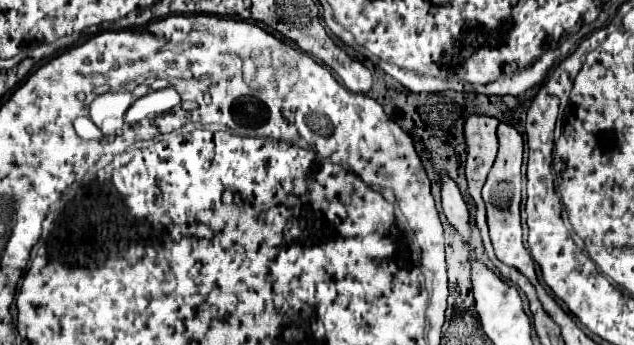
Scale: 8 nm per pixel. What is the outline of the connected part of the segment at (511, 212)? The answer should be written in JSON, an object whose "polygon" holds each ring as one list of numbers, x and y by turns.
{"polygon":[[500,124,498,126,498,140,500,140,500,150,498,158,488,174,488,180,482,188,482,198,488,208,488,226,490,226,490,238,496,250,496,256,500,262,514,266,522,274,526,274,530,280,534,280,536,270,534,270,534,260,530,252,522,244,522,226,520,226,520,190,522,190,522,152,524,152,524,140,522,134,510,126,510,124]]}

